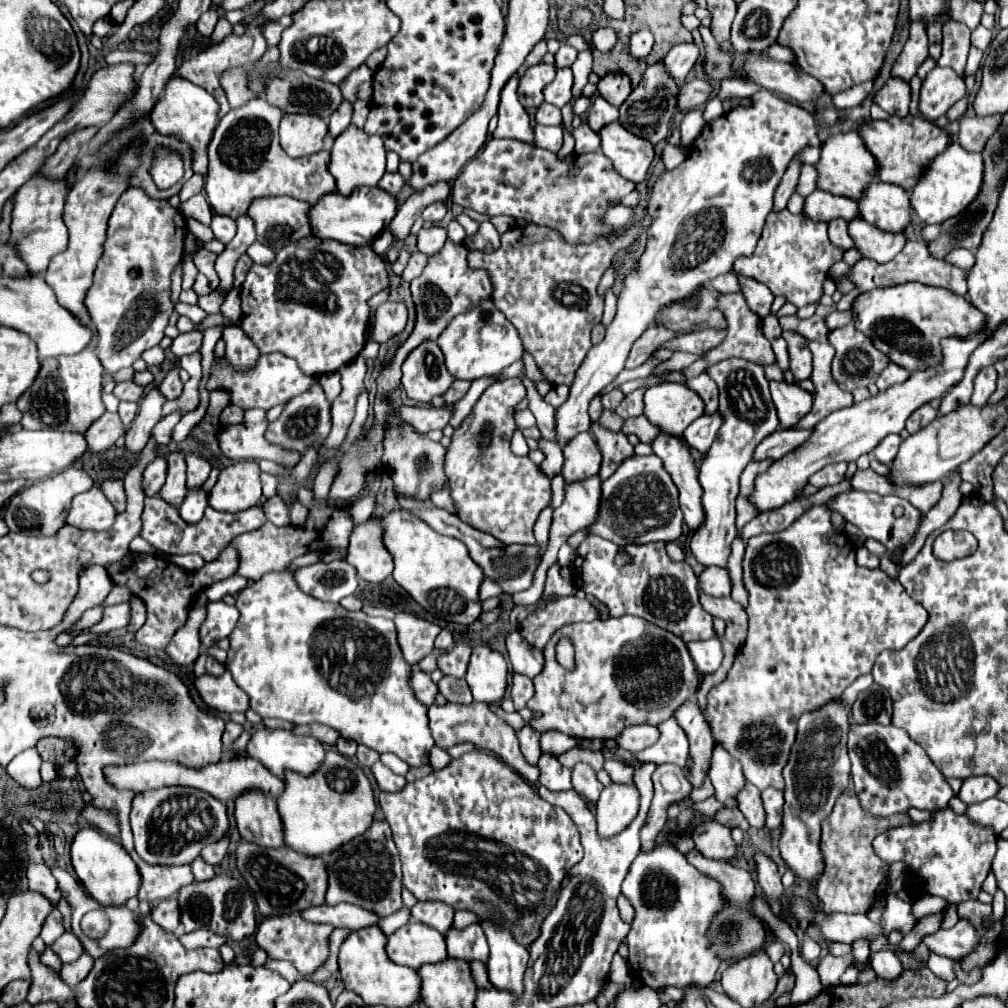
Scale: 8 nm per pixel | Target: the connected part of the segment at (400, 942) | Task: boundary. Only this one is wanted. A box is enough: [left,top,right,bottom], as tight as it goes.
[388,923,448,969]

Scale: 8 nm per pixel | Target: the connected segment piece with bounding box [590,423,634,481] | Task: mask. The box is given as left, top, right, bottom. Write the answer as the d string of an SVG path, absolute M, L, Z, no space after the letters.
M592 423L592 435L600 447L602 453L602 469L600 469L600 479L608 479L608 475L612 475L612 471L616 471L616 467L620 467L620 463L628 457L634 455L634 447L628 443L626 435L620 433L612 433L608 429L598 427L598 423Z

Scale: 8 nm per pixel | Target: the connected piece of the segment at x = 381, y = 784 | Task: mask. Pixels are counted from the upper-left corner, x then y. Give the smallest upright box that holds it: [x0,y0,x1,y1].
[372,761,406,793]

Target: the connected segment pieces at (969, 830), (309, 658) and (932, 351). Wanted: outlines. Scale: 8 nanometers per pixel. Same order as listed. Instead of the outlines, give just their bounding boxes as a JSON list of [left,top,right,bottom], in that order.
[[874,809,996,903],[226,573,434,767],[852,283,984,371]]

